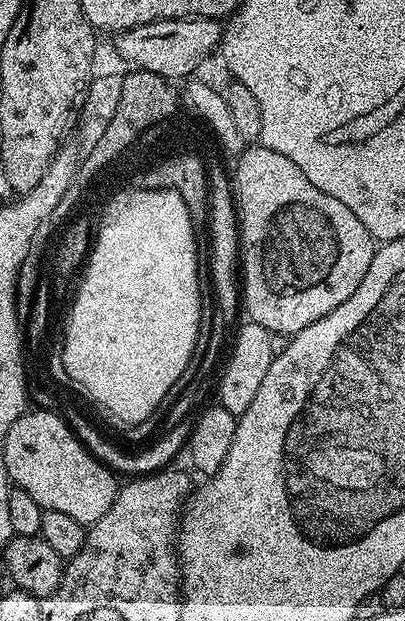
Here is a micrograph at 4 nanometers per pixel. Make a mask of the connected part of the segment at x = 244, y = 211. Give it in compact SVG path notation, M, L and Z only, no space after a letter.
M260 145L246 146L245 151L235 159L237 168L231 171L231 190L235 196L237 221L239 224L239 267L243 272L243 307L249 310L248 318L263 325L270 333L292 337L307 329L319 317L327 317L331 309L343 305L359 281L367 277L375 250L371 233L335 197L327 197L323 189L315 189L303 169L295 161L287 161L283 153Z

